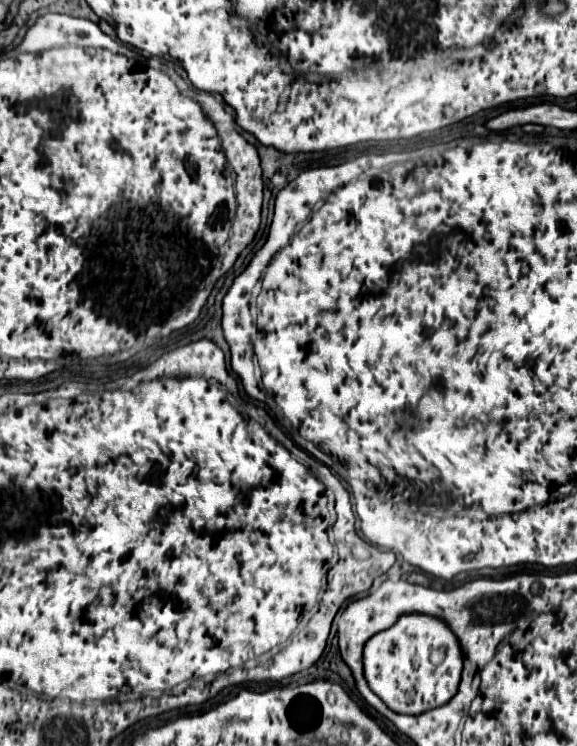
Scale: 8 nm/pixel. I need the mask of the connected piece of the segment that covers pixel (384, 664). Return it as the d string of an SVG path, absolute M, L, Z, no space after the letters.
M402 616L366 642L364 678L370 690L398 714L422 714L444 706L456 694L462 672L462 648L448 624L436 616Z

